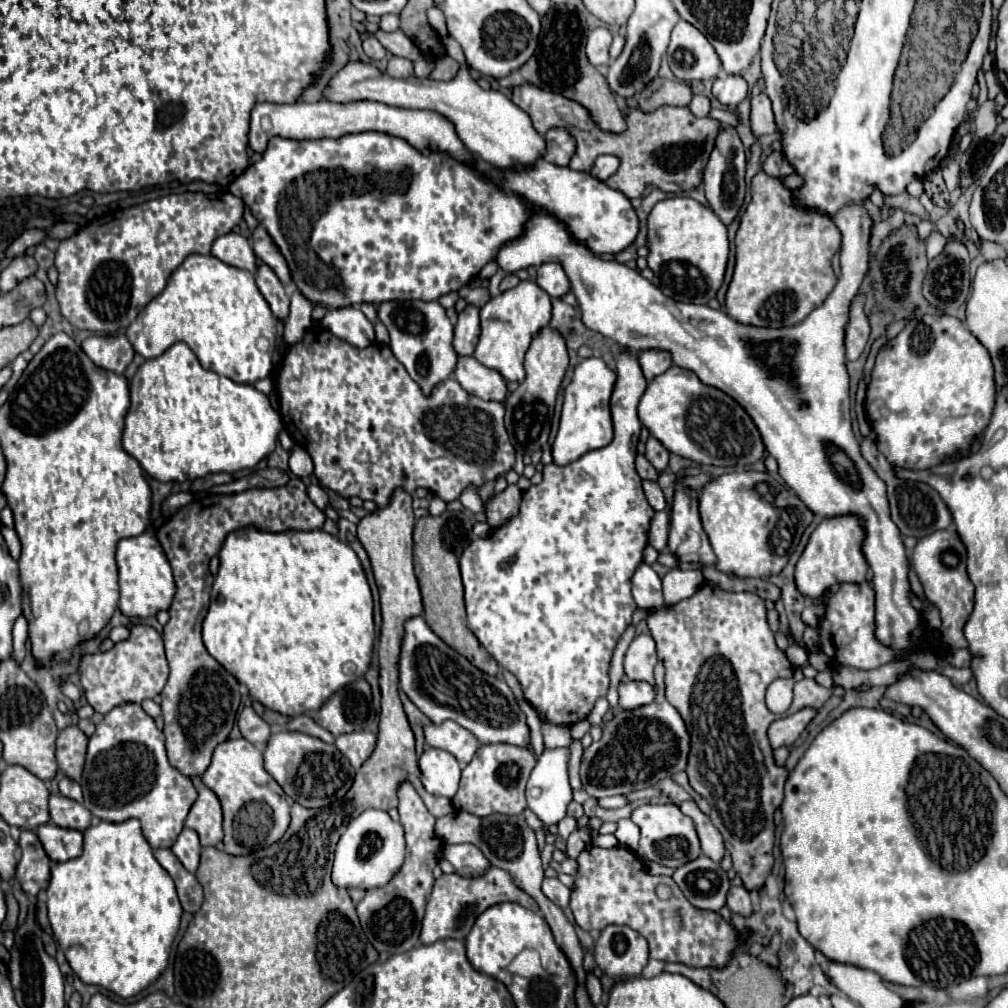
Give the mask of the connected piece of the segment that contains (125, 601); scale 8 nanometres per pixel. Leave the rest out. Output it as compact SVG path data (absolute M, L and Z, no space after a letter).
M147 530L133 538L123 538L117 544L117 568L119 568L119 610L129 618L149 618L159 610L169 610L175 596L175 580L171 566L155 538L155 530Z

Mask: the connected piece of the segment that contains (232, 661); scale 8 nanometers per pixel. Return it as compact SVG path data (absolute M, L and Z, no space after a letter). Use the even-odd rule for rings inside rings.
M247 528L241 532L231 532L219 552L221 566L217 572L217 578L213 582L211 590L211 604L209 612L202 624L202 639L205 642L207 652L229 672L233 674L241 684L249 688L249 694L259 700L265 708L281 712L289 718L295 718L305 712L319 710L337 690L343 686L359 680L371 662L373 654L373 640L375 640L375 626L373 626L373 596L371 588L367 584L365 572L361 568L361 562L357 554L343 542L339 542L335 536L323 532L323 530L311 530L311 532L283 532L283 534L271 534L271 532L259 532L257 528Z

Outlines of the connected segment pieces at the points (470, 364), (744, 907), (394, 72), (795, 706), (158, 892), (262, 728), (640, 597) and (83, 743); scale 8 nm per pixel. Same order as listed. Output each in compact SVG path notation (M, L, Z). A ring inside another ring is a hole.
M459 356L453 374L463 390L475 394L481 400L503 402L507 396L507 382L503 376L479 364L473 356Z
M737 886L737 888L729 890L729 894L727 894L727 906L729 906L731 912L741 914L741 916L751 916L753 914L749 892L743 886Z
M393 56L387 64L387 74L391 74L393 78L407 78L413 74L413 62L401 56Z
M805 678L805 680L795 684L793 704L789 706L789 710L783 716L799 712L801 708L807 708L807 706L813 706L813 708L823 706L829 698L831 698L831 688L825 688L825 686L817 684L813 678Z
M139 820L91 826L81 856L51 864L46 894L53 934L81 982L131 998L167 968L183 910L171 876L155 862L141 834Z
M249 706L249 708L243 708L243 712L239 714L237 724L239 724L239 730L241 730L241 734L243 734L245 740L249 740L251 744L255 744L257 748L265 746L265 742L267 742L271 730L269 730L267 722L263 722L263 720L255 714L255 710L253 710L251 706Z
M645 562L639 564L639 568L635 570L631 578L631 584L633 584L633 598L637 606L641 608L661 608L663 606L661 578L649 564Z
M67 726L59 732L57 738L57 764L59 770L71 780L81 780L85 752L87 752L87 736L77 726Z

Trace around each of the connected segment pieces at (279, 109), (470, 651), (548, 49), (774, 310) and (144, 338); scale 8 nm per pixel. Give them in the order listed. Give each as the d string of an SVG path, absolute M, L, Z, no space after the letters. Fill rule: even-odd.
M293 102L293 104L257 104L251 110L251 130L249 130L249 146L255 152L263 152L267 148L267 140L271 136L283 136L293 140L307 140L307 138L341 138L343 134L353 132L385 132L397 138L407 140L417 150L431 150L431 152L447 152L451 158L467 164L469 168L477 170L481 176L485 172L467 152L459 136L455 134L455 126L447 122L441 114L433 110L395 110L393 106L383 106L379 102L351 102L351 106L335 106L335 102Z
M447 514L439 516L439 518L423 516L417 520L415 532L413 532L415 576L419 580L419 588L421 588L421 596L423 596L423 618L431 626L431 630L435 630L435 634L439 634L439 638L443 638L443 642L447 642L447 646L451 646L455 652L463 654L473 666L477 666L485 674L495 676L495 674L499 674L499 664L495 662L495 658L491 658L491 654L487 654L487 650L483 650L483 646L479 644L475 634L469 630L467 620L465 620L467 616L465 616L465 604L463 604L459 558L443 546L443 540L441 540L443 518L449 518L449 516Z
M553 8L551 14L547 14L541 20L539 48L533 54L533 58L529 58L529 62L511 76L499 80L499 84L519 86L523 82L533 82L543 90L561 92L565 98L579 102L589 112L591 120L599 126L599 130L621 134L627 130L627 122L615 104L605 76L595 66L591 66L591 62L585 56L585 36L587 24L583 18L577 18L573 12L565 12L563 8Z
M763 170L757 172L753 178L751 202L745 214L741 216L735 246L737 246L737 262L725 296L725 312L741 324L765 326L765 328L795 326L803 318L807 318L811 310L821 306L837 284L837 276L831 268L831 258L841 246L839 228L825 214L817 214L815 210L807 208L797 208L793 204L791 190L785 188L777 178L767 176Z
M191 254L171 272L165 290L139 312L135 322L127 328L127 338L143 358L157 358L171 344L185 342L203 368L227 376L233 382L255 384L271 374L275 324L277 318L249 270L223 264L215 256ZM259 336L269 340L271 346L267 352L257 348Z

